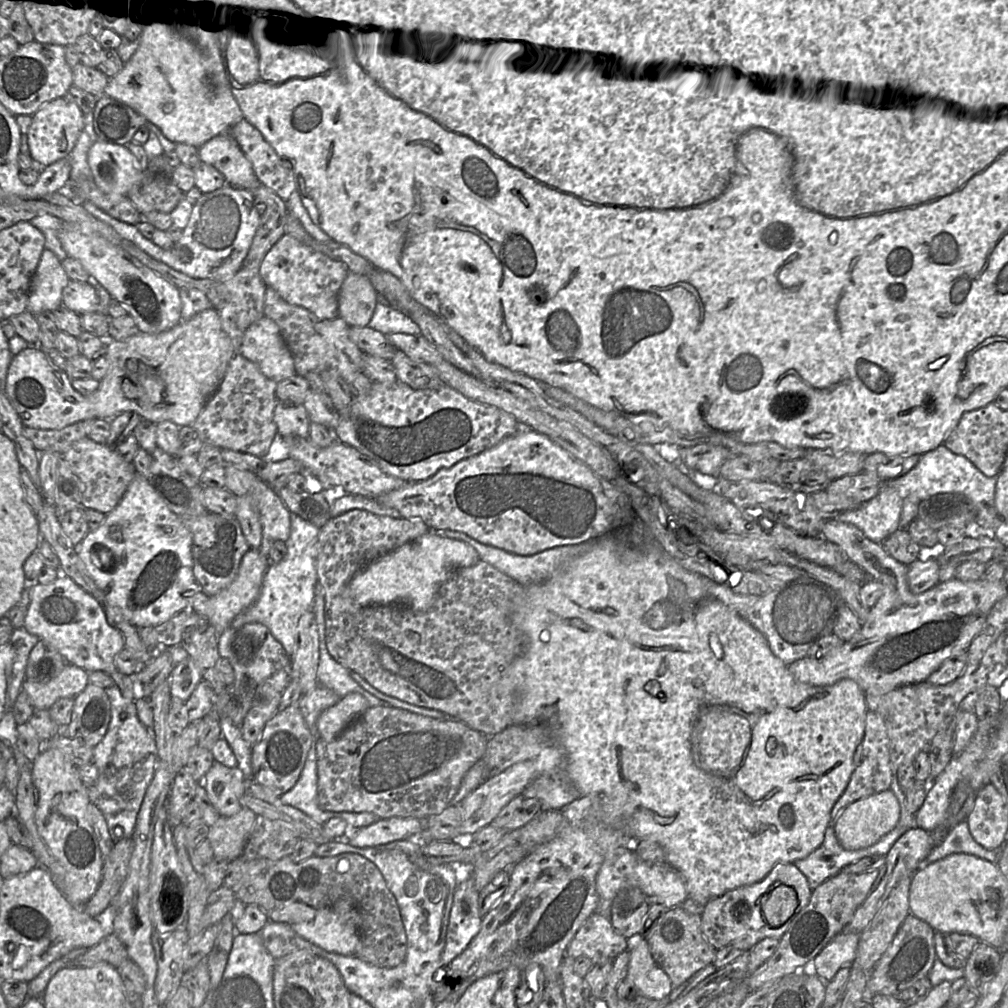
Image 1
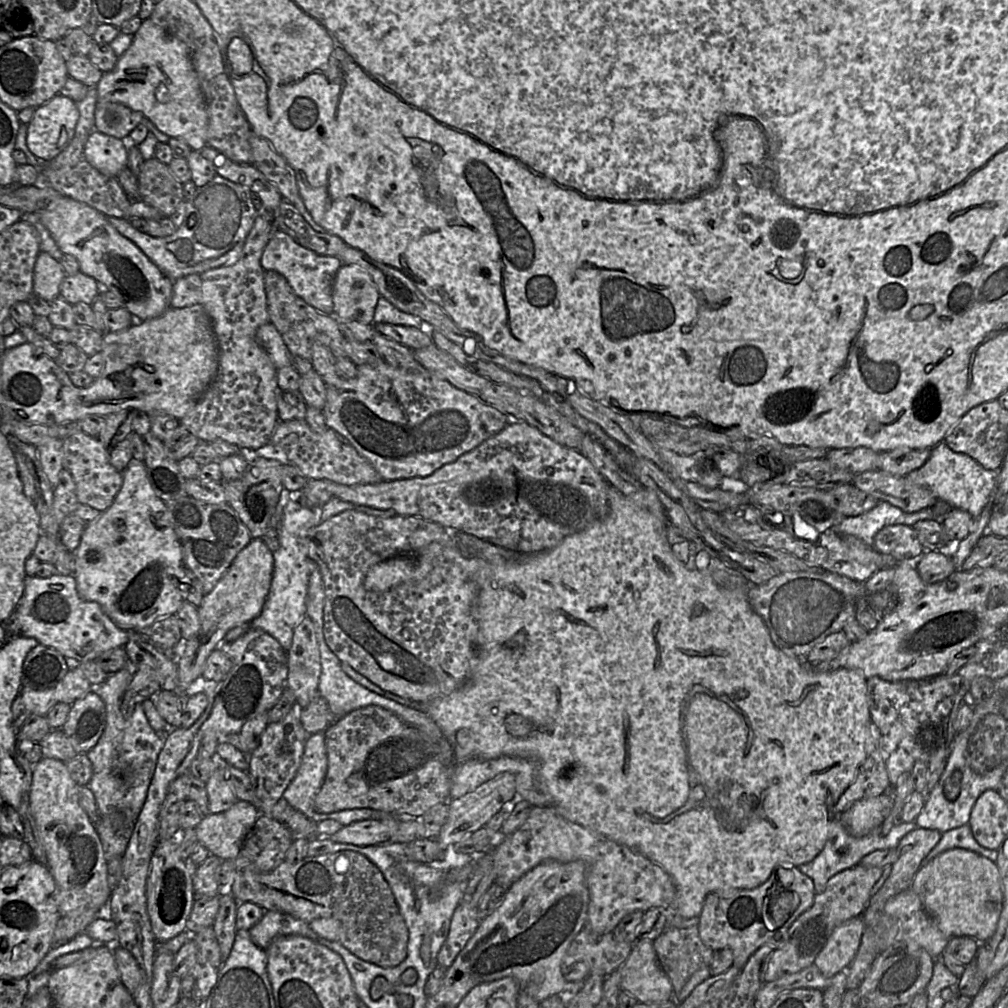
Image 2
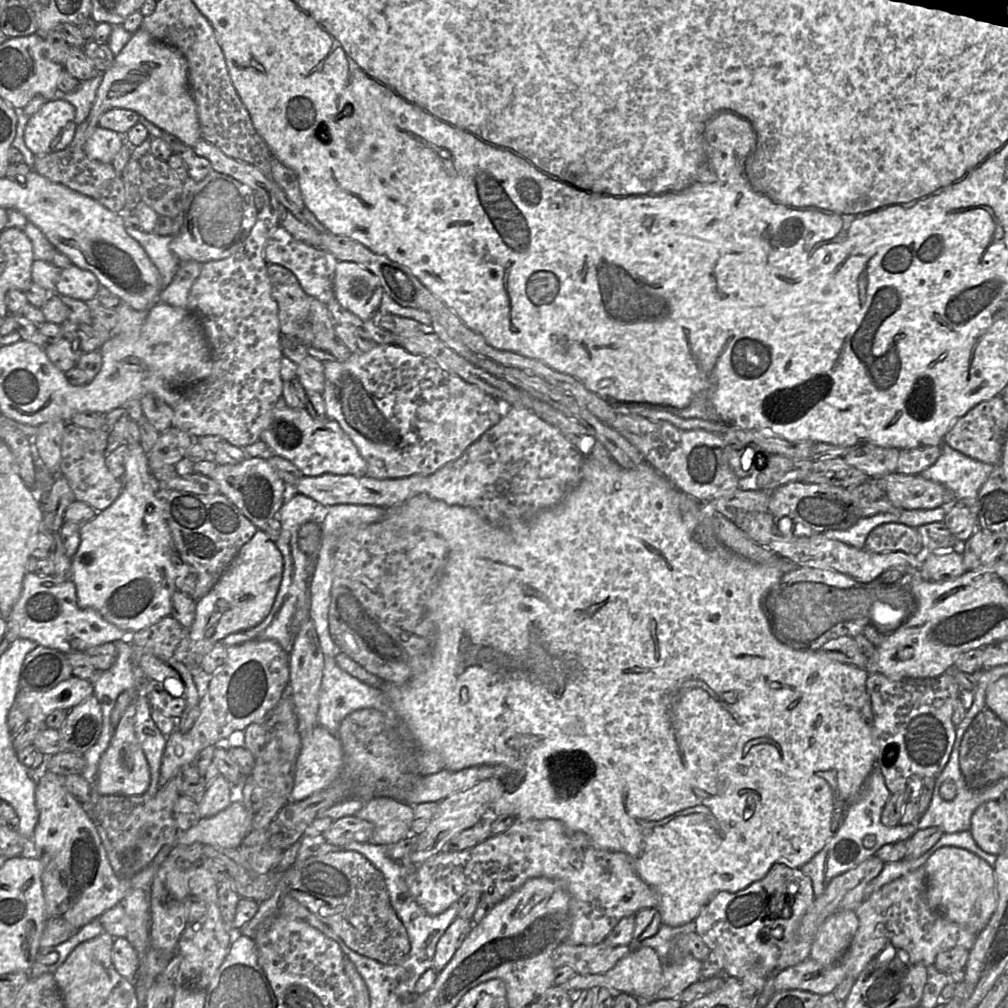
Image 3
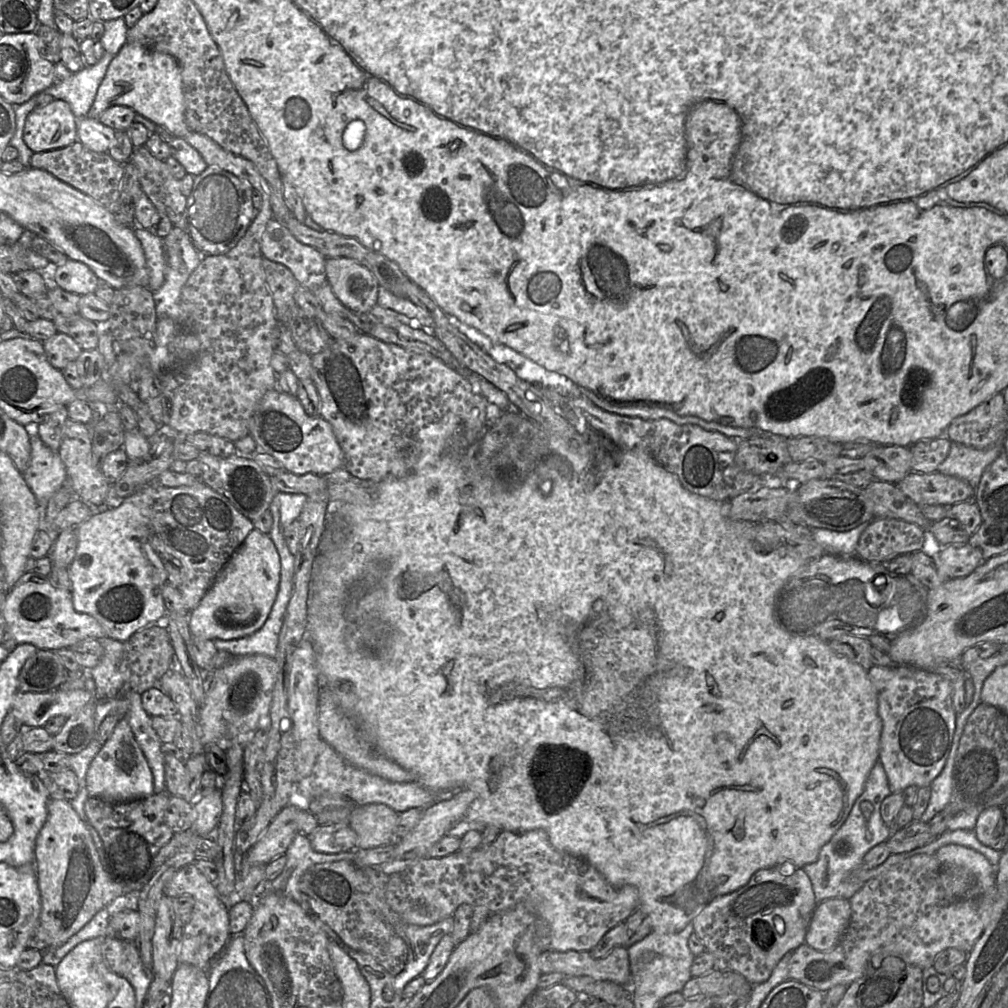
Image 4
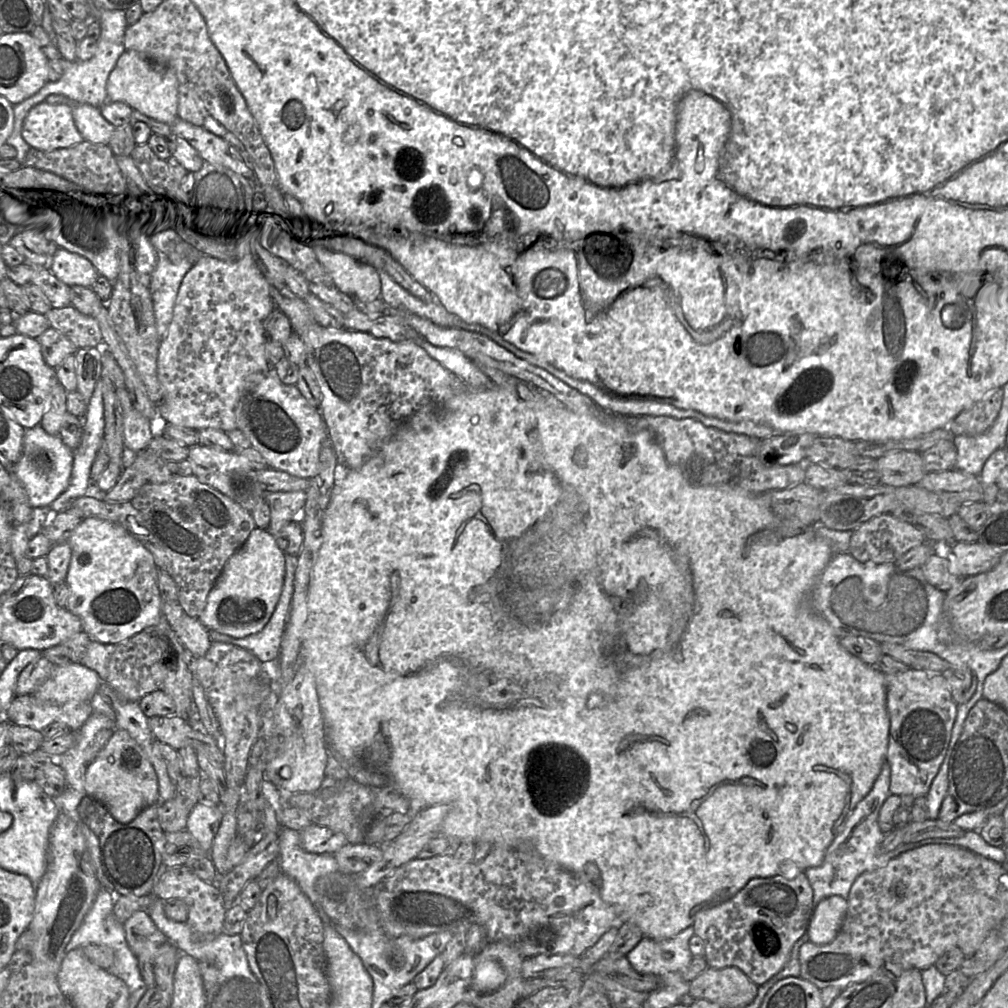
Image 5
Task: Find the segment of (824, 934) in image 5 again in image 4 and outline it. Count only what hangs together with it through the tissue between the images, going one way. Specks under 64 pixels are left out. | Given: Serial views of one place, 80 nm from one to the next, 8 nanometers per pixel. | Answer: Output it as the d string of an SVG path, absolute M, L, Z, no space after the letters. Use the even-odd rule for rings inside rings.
M829 898L819 903L813 913L805 942L818 951L833 949L847 929L851 919L850 901Z

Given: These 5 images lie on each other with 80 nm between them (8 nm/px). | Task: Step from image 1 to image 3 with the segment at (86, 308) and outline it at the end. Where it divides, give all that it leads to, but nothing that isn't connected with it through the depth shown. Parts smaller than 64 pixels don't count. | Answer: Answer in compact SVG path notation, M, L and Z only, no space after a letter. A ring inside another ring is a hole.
M71 264L60 270L55 292L60 296L89 302L96 299L99 287L100 283L92 272Z

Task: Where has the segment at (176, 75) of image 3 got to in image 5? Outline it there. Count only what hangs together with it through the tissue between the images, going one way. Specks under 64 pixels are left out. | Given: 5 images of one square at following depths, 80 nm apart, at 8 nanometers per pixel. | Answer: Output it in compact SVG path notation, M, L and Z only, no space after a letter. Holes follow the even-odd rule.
M125 50L110 72L107 84L107 101L124 102L149 118L174 123L178 117L178 80L173 70L160 66L134 50Z

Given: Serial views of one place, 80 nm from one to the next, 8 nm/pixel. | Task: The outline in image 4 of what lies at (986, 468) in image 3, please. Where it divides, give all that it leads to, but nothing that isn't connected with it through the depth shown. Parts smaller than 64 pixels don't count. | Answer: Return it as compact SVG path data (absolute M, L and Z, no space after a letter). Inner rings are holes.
M1003 441L981 450L951 442L949 454L937 472L963 479L976 489L986 468L1002 451Z

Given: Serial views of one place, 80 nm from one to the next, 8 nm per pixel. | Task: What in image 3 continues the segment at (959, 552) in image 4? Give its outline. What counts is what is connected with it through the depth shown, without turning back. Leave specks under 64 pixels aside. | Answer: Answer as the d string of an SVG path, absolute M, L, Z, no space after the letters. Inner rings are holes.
M958 552L930 553L923 561L922 576L927 581L942 582L965 572L963 555Z

